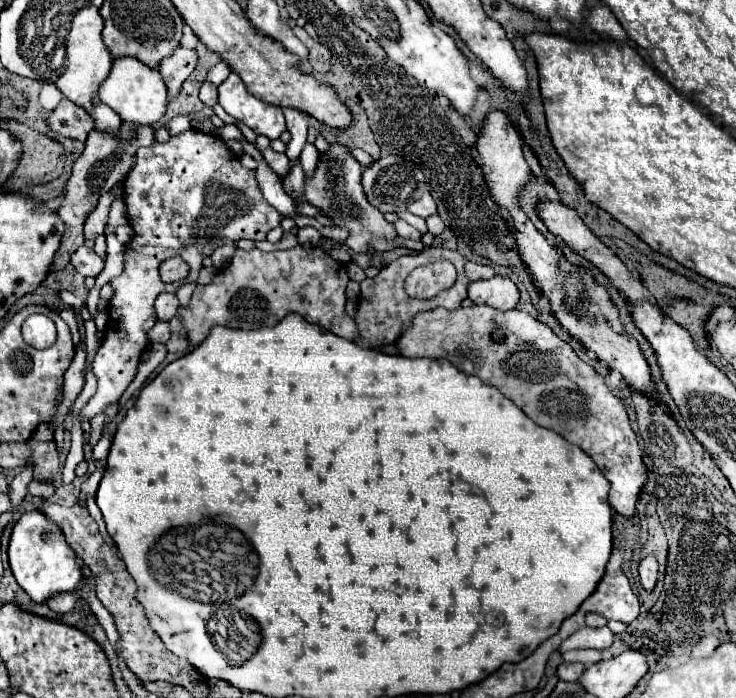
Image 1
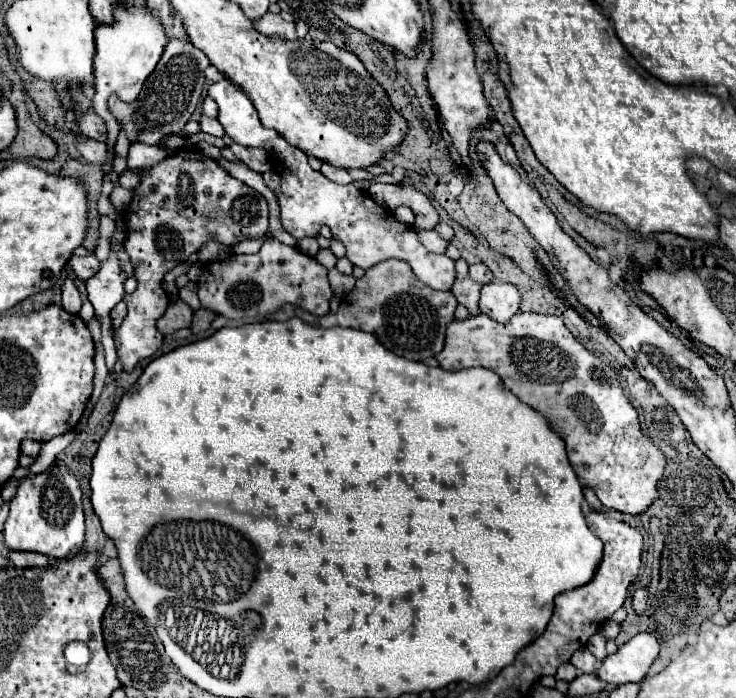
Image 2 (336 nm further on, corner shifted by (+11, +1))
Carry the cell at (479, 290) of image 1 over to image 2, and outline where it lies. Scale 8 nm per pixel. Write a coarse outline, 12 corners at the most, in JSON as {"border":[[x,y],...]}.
{"border":[[490,282],[480,290],[480,312],[506,324],[520,306],[512,284]]}

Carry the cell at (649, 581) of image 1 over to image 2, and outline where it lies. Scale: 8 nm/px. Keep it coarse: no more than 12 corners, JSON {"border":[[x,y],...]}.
{"border":[[640,586],[632,596],[632,608],[636,614],[644,612],[648,588]]}

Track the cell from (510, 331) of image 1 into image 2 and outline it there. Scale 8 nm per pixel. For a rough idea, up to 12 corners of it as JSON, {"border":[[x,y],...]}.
{"border":[[558,316],[452,320],[484,366],[566,442],[606,508],[642,514],[666,456],[616,372]]}

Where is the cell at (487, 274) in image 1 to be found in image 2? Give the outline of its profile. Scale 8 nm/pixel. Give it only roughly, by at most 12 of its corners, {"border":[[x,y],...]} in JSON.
{"border":[[472,264],[470,278],[488,284],[492,272],[486,264]]}

